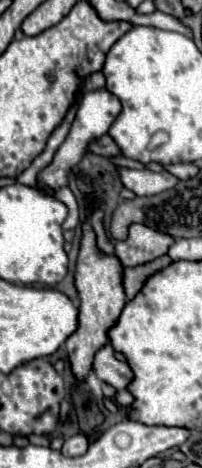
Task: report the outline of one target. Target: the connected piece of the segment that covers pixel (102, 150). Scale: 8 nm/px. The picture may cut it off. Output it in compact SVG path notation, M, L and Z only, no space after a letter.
M108 134L100 136L98 140L92 140L92 142L88 144L88 152L100 154L100 156L108 156L108 158L112 158L112 156L118 156L118 154L120 154L120 150L118 150L116 142L114 142Z

